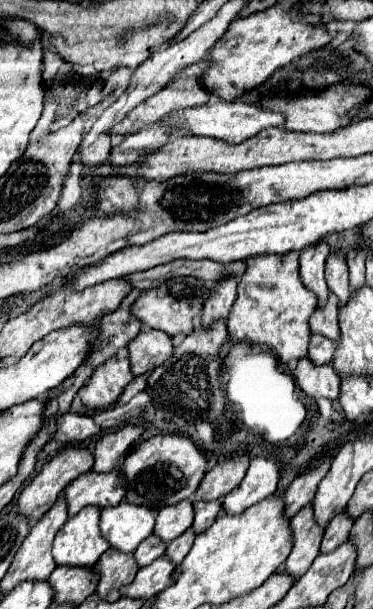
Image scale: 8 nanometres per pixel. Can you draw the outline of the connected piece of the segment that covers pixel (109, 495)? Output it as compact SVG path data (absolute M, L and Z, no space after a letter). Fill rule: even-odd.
M117 470L109 474L95 474L85 472L81 478L73 480L61 496L67 500L67 512L69 516L75 516L85 506L97 506L97 508L109 508L117 506L123 500L125 488L121 488L121 478L117 476Z

